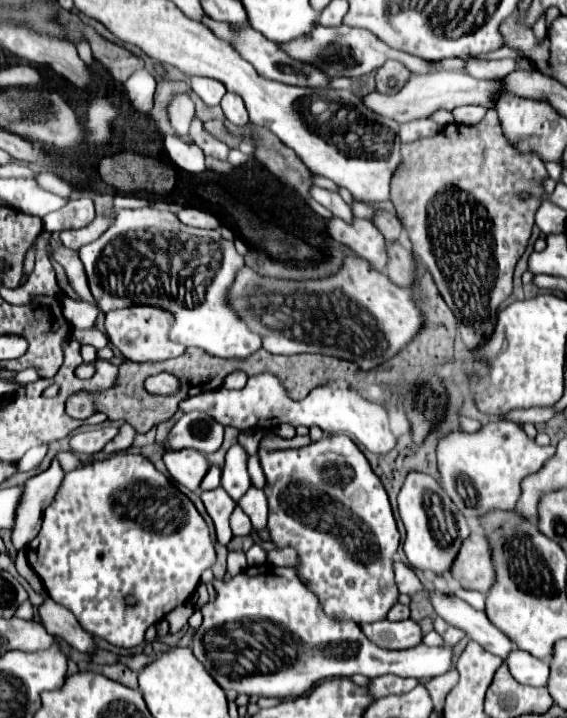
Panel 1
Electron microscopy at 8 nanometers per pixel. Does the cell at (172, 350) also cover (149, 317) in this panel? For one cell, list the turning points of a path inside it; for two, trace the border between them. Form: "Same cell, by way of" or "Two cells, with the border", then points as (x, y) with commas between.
Same cell, by way of (158, 333)

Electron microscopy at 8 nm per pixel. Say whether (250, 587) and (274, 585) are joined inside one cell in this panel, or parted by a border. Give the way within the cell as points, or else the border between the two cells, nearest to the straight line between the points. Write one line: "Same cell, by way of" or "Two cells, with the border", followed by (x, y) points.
Same cell, by way of (262, 594)

